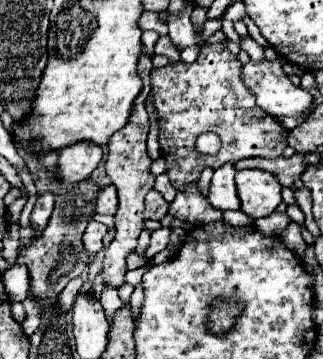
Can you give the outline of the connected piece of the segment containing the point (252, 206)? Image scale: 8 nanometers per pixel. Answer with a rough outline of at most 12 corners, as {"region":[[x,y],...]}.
{"region":[[267,171],[235,175],[241,211],[269,217],[281,203],[281,185]]}

